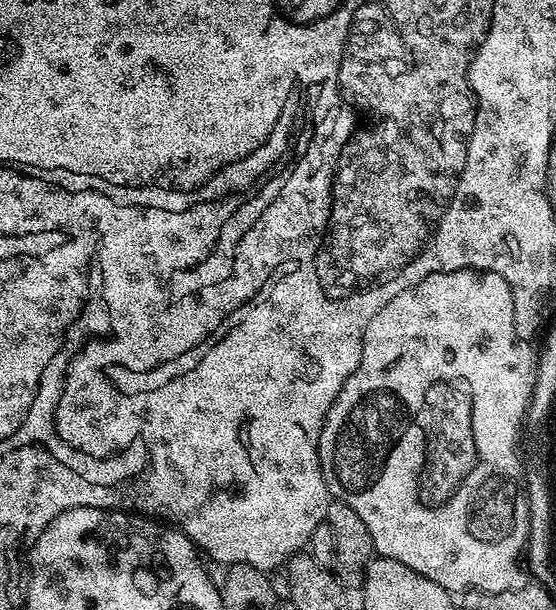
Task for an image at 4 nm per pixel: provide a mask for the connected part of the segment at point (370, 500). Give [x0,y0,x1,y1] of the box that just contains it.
[319,268,539,594]

